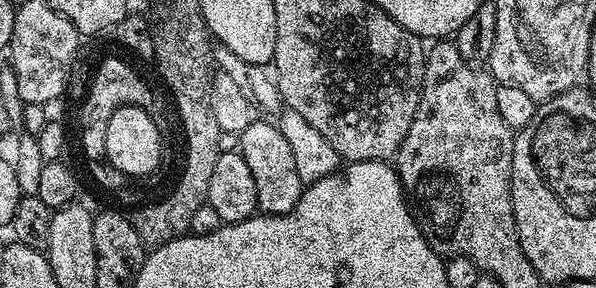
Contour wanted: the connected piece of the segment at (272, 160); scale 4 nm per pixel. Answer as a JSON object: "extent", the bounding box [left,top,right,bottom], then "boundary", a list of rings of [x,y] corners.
{"extent":[237,117,305,215],"boundary":[[[255,117],[237,136],[237,150],[245,157],[245,162],[253,172],[253,182],[257,184],[259,211],[265,215],[284,215],[292,211],[303,195],[305,184],[301,181],[301,173],[297,173],[295,154],[282,130],[276,124],[274,127]]]}

